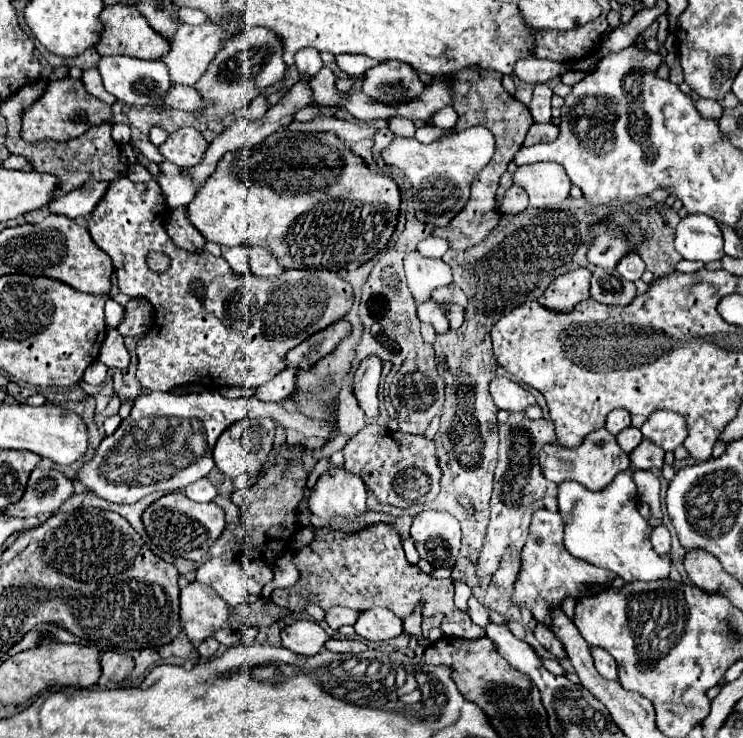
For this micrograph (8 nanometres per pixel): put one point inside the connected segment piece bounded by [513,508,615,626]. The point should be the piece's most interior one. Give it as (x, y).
(548, 575)

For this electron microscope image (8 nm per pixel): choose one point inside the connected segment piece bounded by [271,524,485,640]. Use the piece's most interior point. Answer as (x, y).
(360, 571)

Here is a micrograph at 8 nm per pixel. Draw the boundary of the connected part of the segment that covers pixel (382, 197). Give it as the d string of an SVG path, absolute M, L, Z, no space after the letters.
M281 130L267 136L257 146L225 154L215 172L197 190L187 212L189 222L207 242L215 242L225 248L241 244L263 246L287 270L355 270L387 246L397 224L399 202L401 194L393 178L373 174L335 134Z

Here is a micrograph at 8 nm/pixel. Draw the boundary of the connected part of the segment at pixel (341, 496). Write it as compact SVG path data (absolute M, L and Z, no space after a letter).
M331 468L319 476L315 492L309 498L309 508L323 520L331 520L335 516L355 520L367 512L365 500L367 488L359 476L345 468Z

